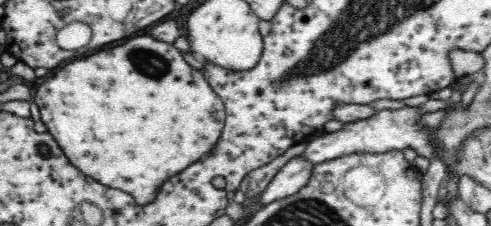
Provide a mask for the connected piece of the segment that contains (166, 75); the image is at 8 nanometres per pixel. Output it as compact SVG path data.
M151 34L136 36L121 47L91 55L55 71L38 85L34 99L47 131L77 169L107 187L132 195L139 205L157 201L161 187L171 177L185 171L201 157L211 155L225 129L224 101L213 91L202 72L191 66L172 43L153 38Z

